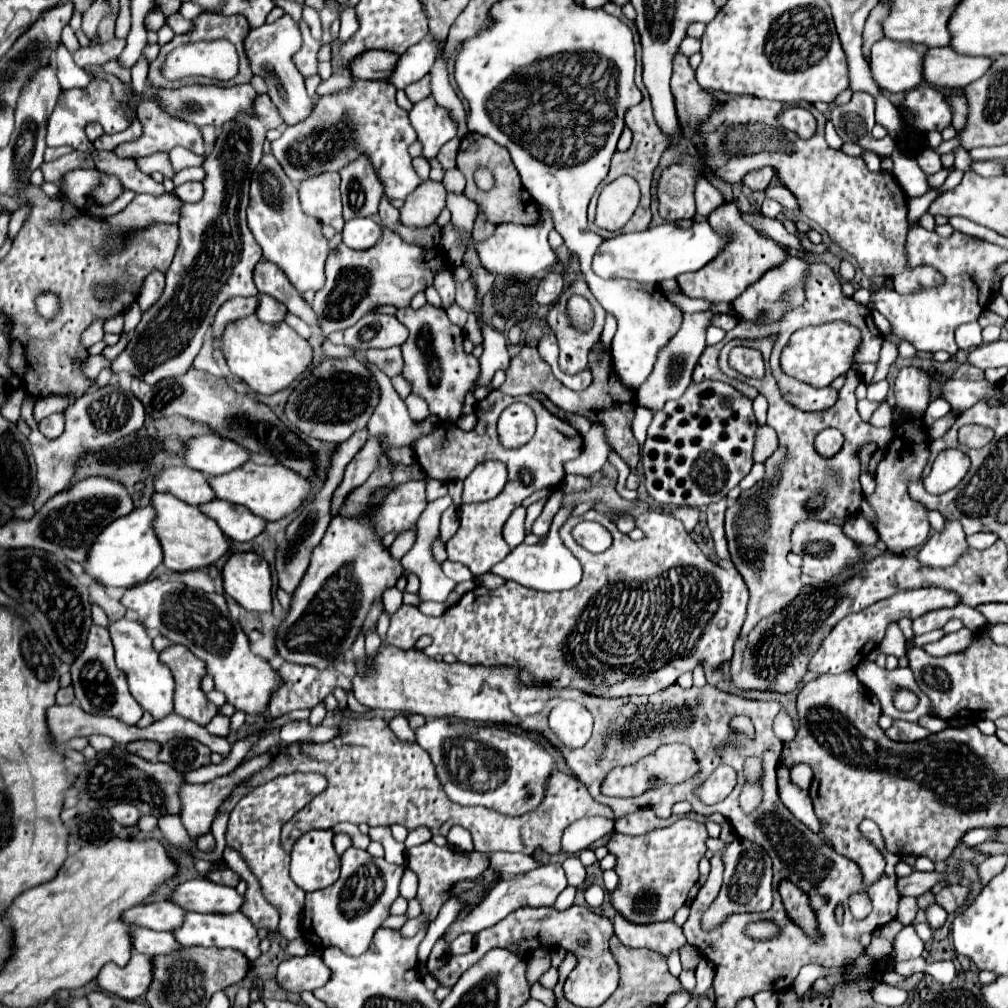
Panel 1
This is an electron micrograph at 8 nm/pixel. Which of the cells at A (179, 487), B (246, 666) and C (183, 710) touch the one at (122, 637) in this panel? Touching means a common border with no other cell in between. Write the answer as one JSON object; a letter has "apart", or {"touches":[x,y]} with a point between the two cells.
{"A":"apart","B":{"touches":[142,623]},"C":{"touches":[173,679]}}

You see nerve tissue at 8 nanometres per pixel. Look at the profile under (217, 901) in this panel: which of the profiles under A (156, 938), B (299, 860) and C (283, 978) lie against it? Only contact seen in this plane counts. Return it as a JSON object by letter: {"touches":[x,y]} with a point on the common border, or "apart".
{"A":"apart","B":"apart","C":"apart"}

